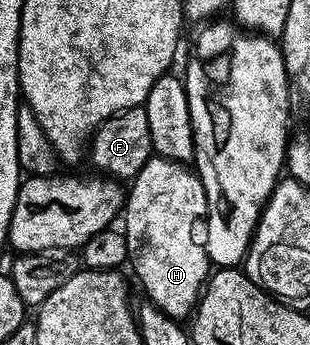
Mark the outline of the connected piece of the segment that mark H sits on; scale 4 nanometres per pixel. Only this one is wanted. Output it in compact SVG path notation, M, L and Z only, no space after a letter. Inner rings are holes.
M154 154L128 185L123 205L123 220L125 216L123 231L127 238L128 267L133 267L148 303L159 306L163 314L178 322L188 321L192 317L205 282L211 275L209 251L205 248L207 246L205 217L208 215L207 194L201 177L192 167L183 165L178 160L168 160L166 156Z

